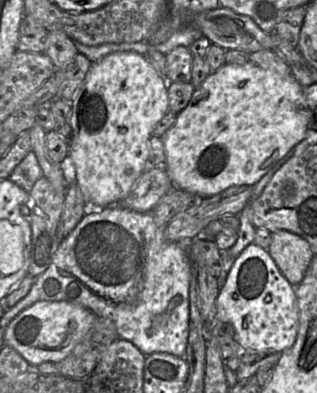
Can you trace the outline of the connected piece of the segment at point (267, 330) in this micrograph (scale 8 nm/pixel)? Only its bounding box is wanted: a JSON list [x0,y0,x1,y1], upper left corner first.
[216,244,299,354]

